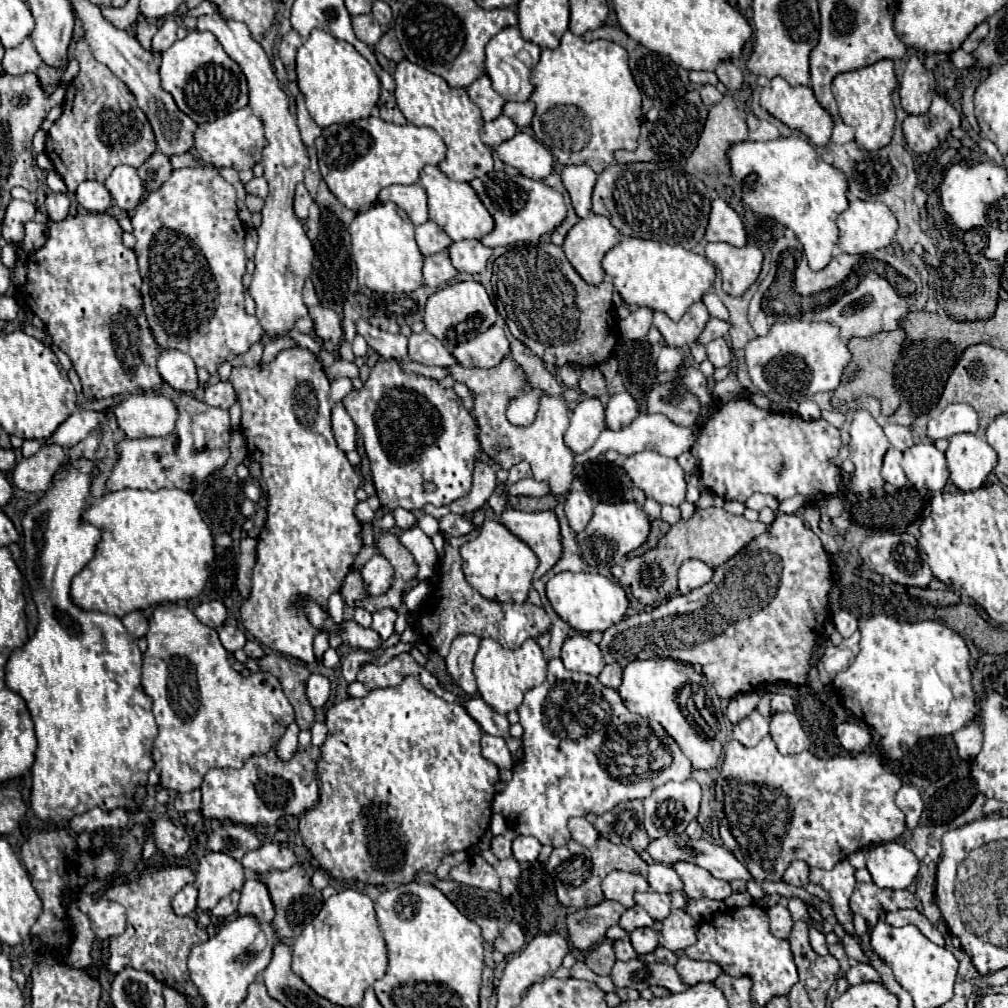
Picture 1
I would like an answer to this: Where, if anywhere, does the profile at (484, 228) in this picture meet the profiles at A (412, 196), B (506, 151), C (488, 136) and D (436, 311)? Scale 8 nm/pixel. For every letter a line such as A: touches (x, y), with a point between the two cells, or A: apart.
A: touches (426, 199)
B: apart
C: apart
D: apart

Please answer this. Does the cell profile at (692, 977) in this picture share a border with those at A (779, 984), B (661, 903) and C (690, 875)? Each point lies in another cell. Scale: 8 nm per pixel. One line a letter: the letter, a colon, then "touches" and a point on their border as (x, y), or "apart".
A: touches (705, 960)
B: apart
C: apart

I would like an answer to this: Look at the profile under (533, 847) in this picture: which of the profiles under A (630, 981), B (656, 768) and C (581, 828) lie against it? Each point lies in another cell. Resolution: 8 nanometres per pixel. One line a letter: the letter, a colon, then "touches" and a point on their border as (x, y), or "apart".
A: apart
B: touches (530, 835)
C: apart

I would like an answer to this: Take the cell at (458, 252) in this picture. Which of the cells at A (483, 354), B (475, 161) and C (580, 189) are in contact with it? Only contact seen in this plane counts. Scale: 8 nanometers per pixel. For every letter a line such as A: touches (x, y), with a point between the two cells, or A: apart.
A: apart
B: apart
C: apart

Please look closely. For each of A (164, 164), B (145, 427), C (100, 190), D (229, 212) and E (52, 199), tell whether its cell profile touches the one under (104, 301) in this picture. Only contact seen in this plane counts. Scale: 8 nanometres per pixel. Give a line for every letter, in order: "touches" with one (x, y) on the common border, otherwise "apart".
A: apart
B: touches (125, 394)
C: touches (95, 212)
D: touches (142, 301)
E: touches (59, 221)

